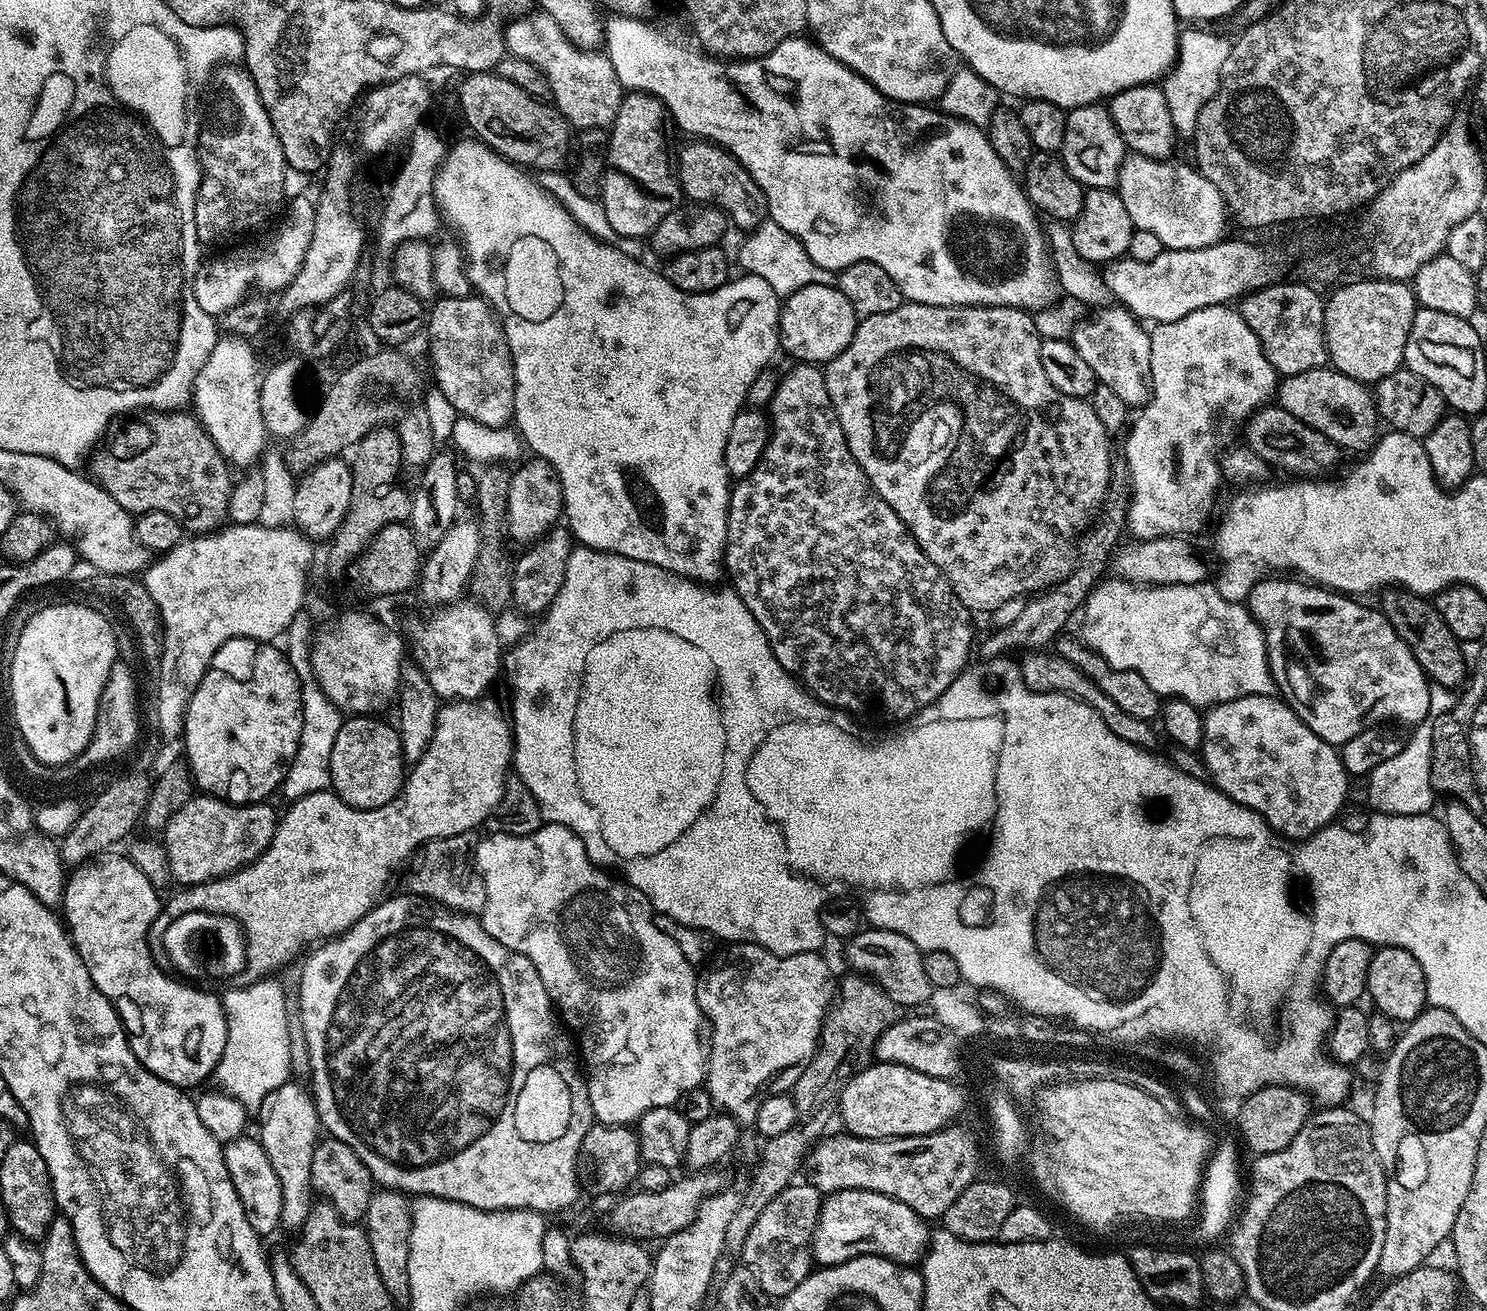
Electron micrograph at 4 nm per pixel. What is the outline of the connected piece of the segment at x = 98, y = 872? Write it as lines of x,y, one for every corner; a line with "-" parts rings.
101,854
87,864
79,865
73,871
76,873
67,877
62,901
63,923
77,954
82,962
86,962
92,985
112,1003
114,1010
120,1015
120,1022
128,1033
128,1044
138,1062
146,1066
150,1074
170,1082
173,1089
192,1088
215,1073
224,1053
228,1023
224,1017
221,997
212,992
203,992
200,989
203,987
185,982
175,975
167,976
152,961
148,935
152,932
152,923
160,916
160,908
162,912
161,893
127,855
112,855
116,854

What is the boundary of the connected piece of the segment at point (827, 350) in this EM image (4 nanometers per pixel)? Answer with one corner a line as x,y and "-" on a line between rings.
808,285
804,289
787,297
780,310
780,348
793,356
793,361
823,366
833,360
846,346
850,346
850,338
854,338
854,330
858,317
854,306
842,294
839,287
830,285

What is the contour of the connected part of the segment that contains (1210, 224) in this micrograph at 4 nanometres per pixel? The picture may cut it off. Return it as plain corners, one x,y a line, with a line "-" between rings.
1136,153
1125,157
1119,168
1116,191
1125,203
1126,210
1129,211
1133,227
1157,235
1166,250
1202,249
1219,243
1225,235
1224,218
1227,219
1228,216
1224,196
1208,178
1199,172
1198,168
1174,161
1152,159

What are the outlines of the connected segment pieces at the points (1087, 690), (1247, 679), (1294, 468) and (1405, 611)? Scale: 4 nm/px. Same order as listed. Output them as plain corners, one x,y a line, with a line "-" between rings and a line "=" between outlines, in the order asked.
1044,650
1029,651
1023,657
1025,660
1019,661
1018,671
1023,687
1028,688
1031,692
1057,692
1072,696
1075,700
1080,700
1086,708
1091,708
1100,722
1108,728
1108,732
1118,734
1118,738
1122,738
1122,742
1138,744
1145,750
1154,749
1156,732
1149,721
1134,718
1134,714
1126,714
1126,710
1122,710
1122,706
1117,706
1114,698
1106,698
1106,694
1102,694
1102,690
1098,690
1098,686
1094,686
1091,678
1084,676
1082,670
1078,670
1078,666
1071,664
1064,656
1059,654
1047,656
1047,654
1048,652
=
1119,578
1111,579
1110,581
1107,579
1105,582
1099,583
1098,586
1093,588
1091,596
1089,596
1082,608
1082,616
1084,614
1085,620
1078,636
1085,647
1097,652
1112,668
1117,668
1123,672
1137,672
1146,682
1146,686
1150,686
1150,690
1154,690
1162,698
1185,700
1196,705
1201,710
1207,710
1214,704
1225,704
1234,698
1270,696
1277,691
1276,683
1272,681
1272,671
1268,665
1268,646
1264,636
1265,632
1243,603
1222,598
1222,594
1216,589
1215,583
1171,584
1170,586
1157,588
1155,586
1129,584
=
1269,402
1256,409
1248,417
1242,431
1243,443
1250,450
1254,450
1258,458
1265,460
1273,469
1285,468
1288,472
1296,472
1292,474
1300,478
1312,478
1317,474
1327,473
1324,471
1334,467
1336,459
1342,456
1341,449
1334,442
1330,442
1326,434
1318,434
1318,430
1306,426
1306,422
1298,422
1294,414
1290,414
1276,402
=
1388,590
1383,593
1379,607
1384,616
1394,626
1398,638
1410,646
1410,654
1418,662
1418,666
1433,685
1441,684
1444,688
1459,689
1465,683
1470,672
1469,661
1464,661
1462,641
1452,633
1450,626
1442,622
1442,614
1438,614
1435,603
1431,599
1416,596
1413,592

